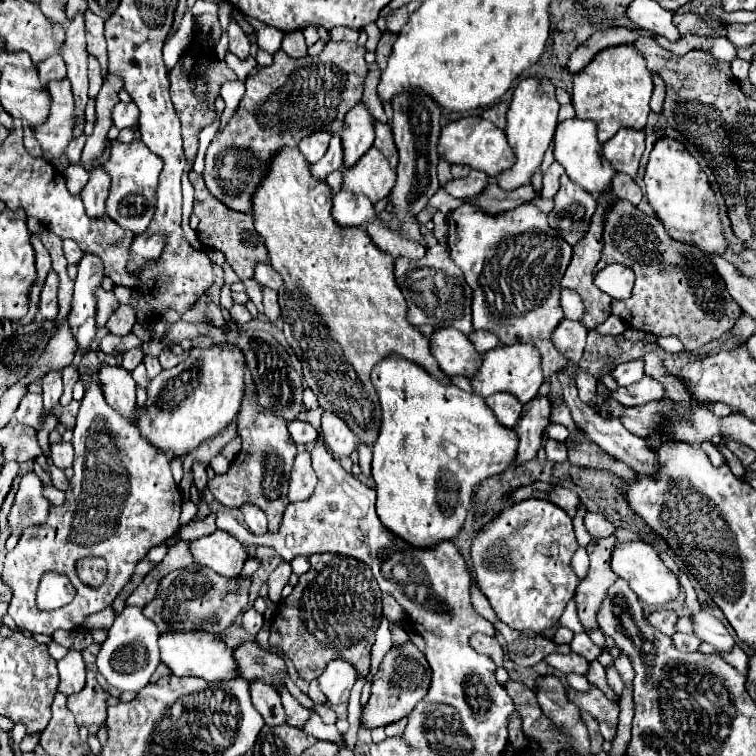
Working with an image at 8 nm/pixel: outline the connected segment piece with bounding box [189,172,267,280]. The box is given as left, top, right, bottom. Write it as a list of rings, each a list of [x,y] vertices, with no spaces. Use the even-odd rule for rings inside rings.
[[[197,172],[189,174],[189,180],[195,188],[195,204],[193,204],[193,214],[199,218],[199,228],[197,236],[203,246],[211,250],[219,250],[225,254],[227,262],[231,264],[233,272],[239,276],[239,280],[253,278],[253,266],[257,262],[267,262],[267,250],[261,238],[257,238],[257,232],[253,230],[253,218],[249,212],[235,212],[229,210],[225,204],[221,204],[205,186],[203,176]]]

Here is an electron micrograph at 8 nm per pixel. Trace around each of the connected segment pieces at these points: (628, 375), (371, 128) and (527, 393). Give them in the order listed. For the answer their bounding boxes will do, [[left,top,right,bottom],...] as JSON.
[[611,358,645,386],[341,100,375,166],[471,344,543,404]]

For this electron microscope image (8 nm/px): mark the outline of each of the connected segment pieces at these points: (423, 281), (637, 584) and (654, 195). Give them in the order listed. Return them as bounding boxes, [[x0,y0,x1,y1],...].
[[395,246,473,334],[611,540,679,606],[645,138,727,254]]

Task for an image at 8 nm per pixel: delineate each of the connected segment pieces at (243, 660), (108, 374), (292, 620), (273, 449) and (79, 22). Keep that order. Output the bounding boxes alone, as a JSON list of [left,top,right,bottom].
[[235,642,287,686],[97,364,135,420],[269,554,383,680],[209,372,297,532],[59,14,89,110]]

